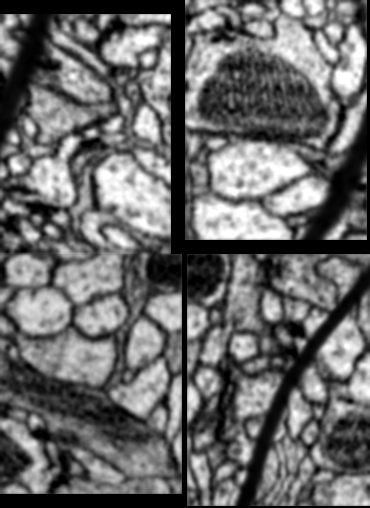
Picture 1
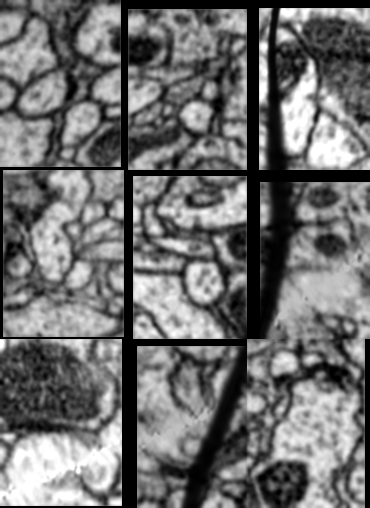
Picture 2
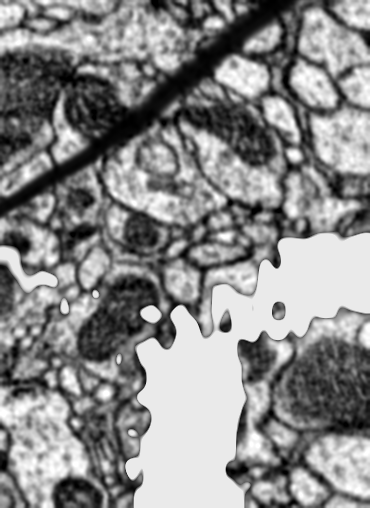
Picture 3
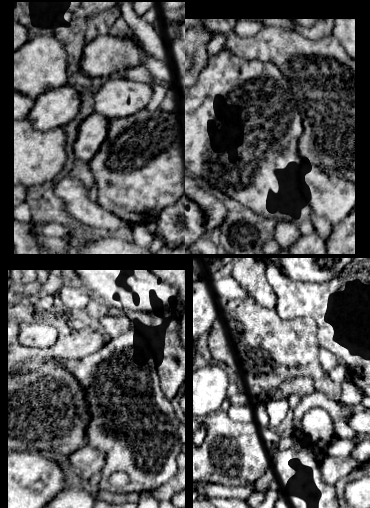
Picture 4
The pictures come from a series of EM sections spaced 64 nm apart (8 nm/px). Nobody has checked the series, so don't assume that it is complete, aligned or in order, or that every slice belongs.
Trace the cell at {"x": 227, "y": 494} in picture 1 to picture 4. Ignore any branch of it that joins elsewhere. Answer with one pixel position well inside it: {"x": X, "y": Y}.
{"x": 197, "y": 312}

